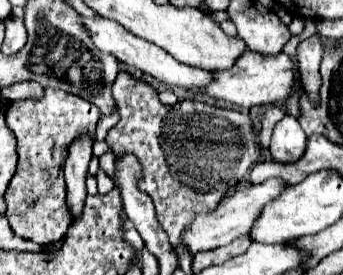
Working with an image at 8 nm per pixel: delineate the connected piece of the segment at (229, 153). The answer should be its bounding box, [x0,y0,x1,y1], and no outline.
[106,71,260,245]

